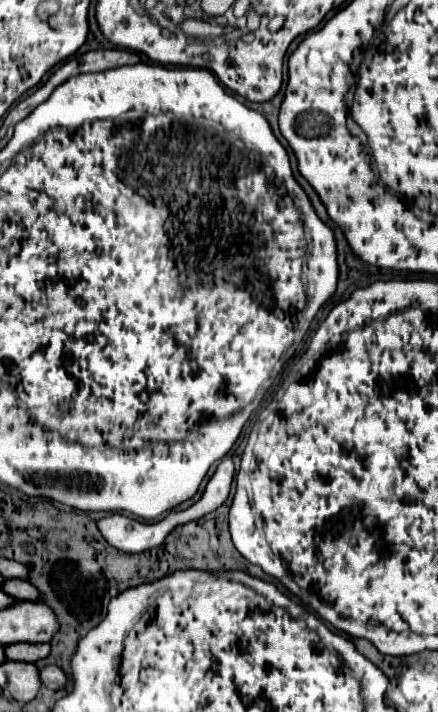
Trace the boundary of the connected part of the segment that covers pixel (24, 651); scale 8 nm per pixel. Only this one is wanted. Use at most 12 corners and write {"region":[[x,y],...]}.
{"region":[[11,643],[5,657],[35,663],[49,655],[49,643]]}

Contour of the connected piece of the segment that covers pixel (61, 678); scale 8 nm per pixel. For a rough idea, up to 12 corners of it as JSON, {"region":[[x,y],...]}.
{"region":[[55,665],[39,669],[43,687],[61,689],[65,673]]}

